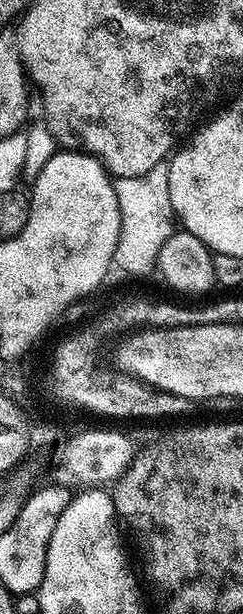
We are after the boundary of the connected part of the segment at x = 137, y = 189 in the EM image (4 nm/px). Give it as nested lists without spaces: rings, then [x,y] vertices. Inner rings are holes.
[[[161,161],[149,172],[141,176],[115,178],[117,204],[121,212],[121,232],[117,236],[115,248],[114,269],[124,270],[135,278],[143,278],[154,271],[159,259],[161,244],[169,240],[169,236],[176,233],[177,219],[169,200],[169,172],[168,163]]]

